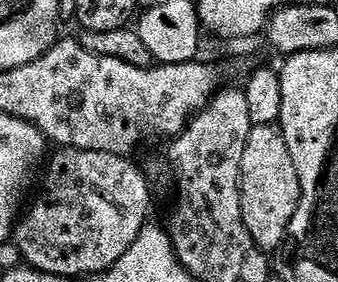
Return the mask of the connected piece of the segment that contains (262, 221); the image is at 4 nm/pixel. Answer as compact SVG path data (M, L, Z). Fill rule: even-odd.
M253 126L250 137L246 141L246 149L242 153L242 169L240 170L240 204L242 205L242 221L250 233L250 237L265 253L276 253L288 237L288 226L298 209L300 200L300 178L298 169L294 169L294 157L290 157L290 149L284 140L279 126Z

